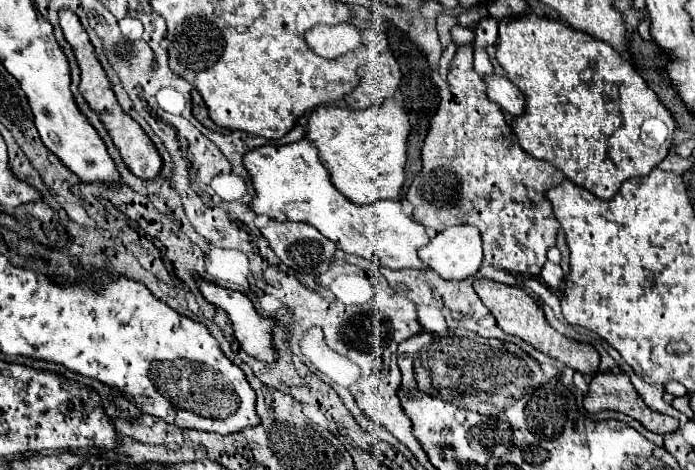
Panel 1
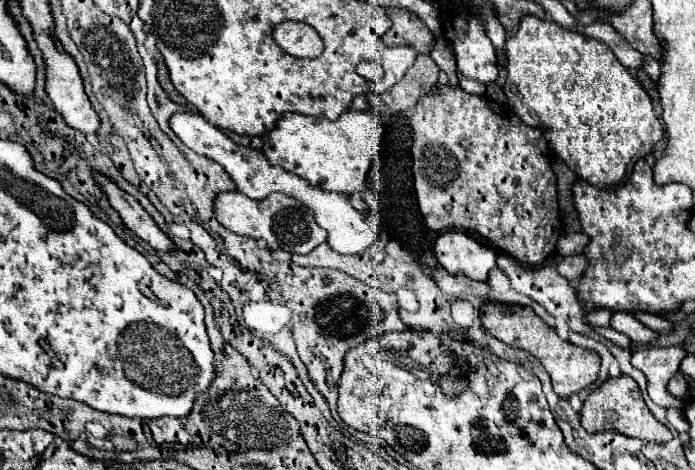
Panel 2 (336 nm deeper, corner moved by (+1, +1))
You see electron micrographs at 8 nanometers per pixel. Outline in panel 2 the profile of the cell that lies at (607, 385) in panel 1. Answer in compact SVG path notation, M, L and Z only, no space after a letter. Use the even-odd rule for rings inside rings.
M630 376L620 378L608 378L602 382L596 390L590 392L590 396L584 400L580 422L588 432L600 432L600 430L616 430L626 436L634 436L640 440L654 440L654 442L668 442L672 440L672 432L660 424L652 412L648 410L642 392L638 384Z

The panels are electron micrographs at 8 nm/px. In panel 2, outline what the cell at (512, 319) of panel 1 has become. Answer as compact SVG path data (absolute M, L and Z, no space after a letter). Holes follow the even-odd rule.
M484 302L480 306L480 320L484 324L484 328L498 340L506 342L508 346L514 348L522 348L528 350L530 354L534 354L542 366L546 368L546 372L552 378L552 386L554 392L562 398L568 398L570 394L580 392L582 388L586 388L588 384L592 384L598 378L598 368L600 368L600 356L594 350L586 350L580 346L574 346L568 340L562 340L542 318L536 316L536 312L528 306L516 306L512 316L504 316L500 312L500 306L494 302Z

